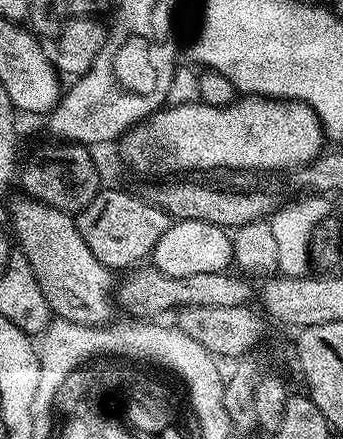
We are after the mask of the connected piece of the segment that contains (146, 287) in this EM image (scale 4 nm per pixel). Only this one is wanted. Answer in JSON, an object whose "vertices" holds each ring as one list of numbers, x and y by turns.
{"vertices":[[138,267,127,272,121,278,116,289,116,301,119,306,127,309,134,319,154,319,157,313,177,311,187,305,207,305,208,307,236,307,247,304,251,299,250,285,242,277,237,277,234,271,220,273,205,273,204,275,188,275,173,277,164,275,164,271,153,267]]}

